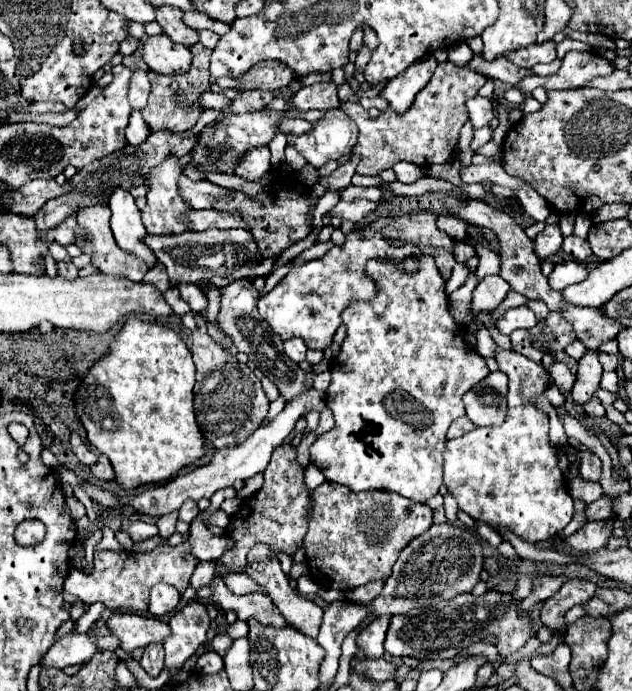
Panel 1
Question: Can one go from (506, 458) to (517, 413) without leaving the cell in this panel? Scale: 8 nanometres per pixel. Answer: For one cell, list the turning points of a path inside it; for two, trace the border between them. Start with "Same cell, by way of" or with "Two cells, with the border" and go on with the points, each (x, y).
Same cell, by way of (513, 437)

